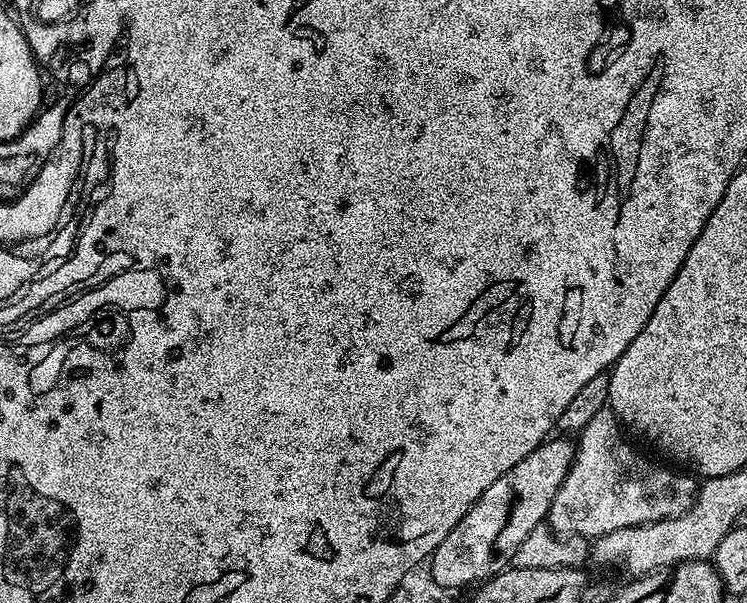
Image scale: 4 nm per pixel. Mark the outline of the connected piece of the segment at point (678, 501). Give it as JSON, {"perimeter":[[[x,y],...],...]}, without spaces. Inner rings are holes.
{"perimeter":[[[607,406],[598,410],[598,414],[590,418],[590,422],[586,422],[586,426],[579,432],[578,439],[575,441],[576,457],[572,459],[570,470],[548,511],[547,523],[551,531],[557,534],[577,532],[580,536],[595,538],[610,534],[614,530],[637,528],[640,524],[650,524],[654,520],[679,516],[692,507],[698,491],[697,481],[691,475],[679,476],[678,473],[671,472],[670,469],[663,468],[652,460],[647,460],[627,438],[629,439],[622,431],[620,421]]]}

